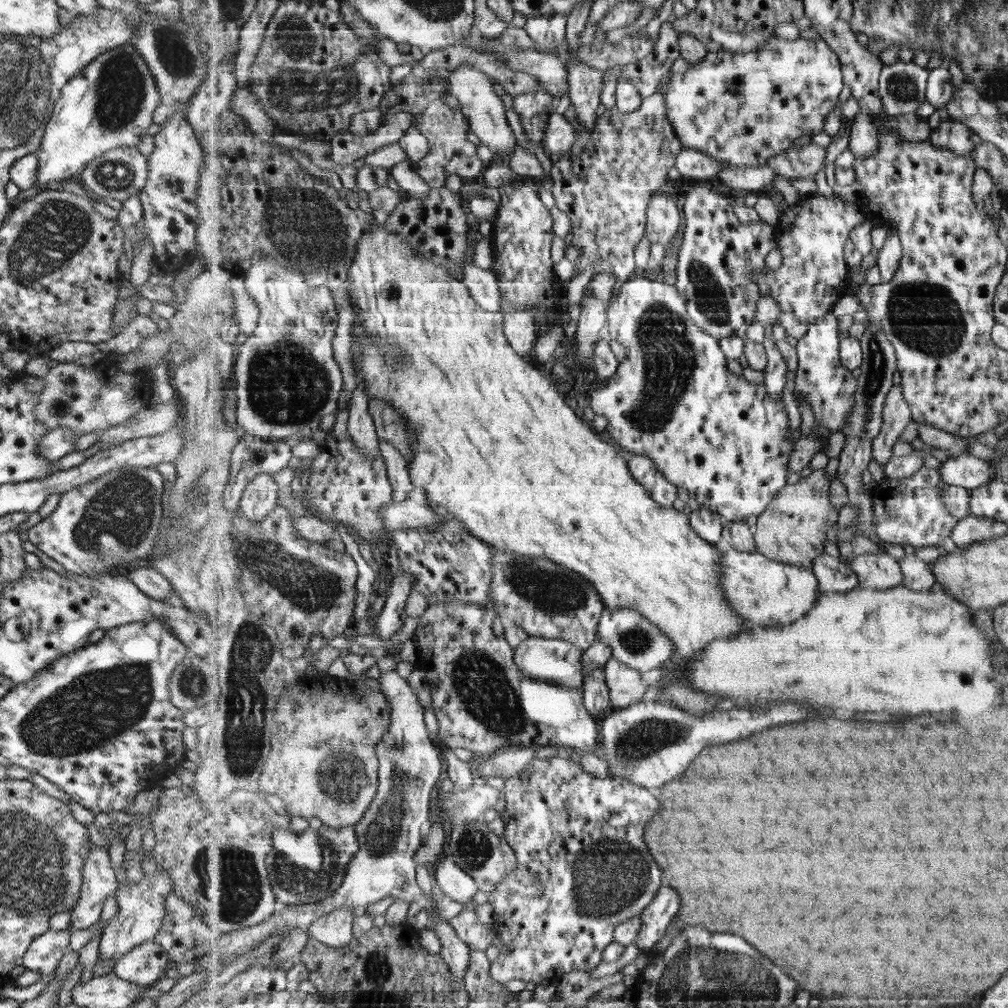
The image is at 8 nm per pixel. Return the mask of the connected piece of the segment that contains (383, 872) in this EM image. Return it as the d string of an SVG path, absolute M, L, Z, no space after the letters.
M392 670L382 672L379 682L391 704L391 726L377 744L377 757L381 761L379 792L364 818L353 825L360 849L347 866L343 884L321 904L280 907L263 924L225 933L221 952L214 944L205 962L213 971L224 972L225 965L240 954L248 954L254 946L272 937L279 929L308 929L315 920L339 907L366 907L389 897L410 904L416 902L422 905L425 902L425 891L417 876L416 855L424 840L423 833L429 825L433 790L444 776L441 754L436 748L439 742L433 740L427 732L425 707L419 704L418 693L409 686L407 679Z

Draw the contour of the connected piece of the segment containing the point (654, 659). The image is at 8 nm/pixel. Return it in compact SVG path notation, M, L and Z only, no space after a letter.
M632 608L605 610L598 626L598 640L612 646L612 658L623 661L623 664L637 670L643 676L659 671L676 655L674 642L658 626Z

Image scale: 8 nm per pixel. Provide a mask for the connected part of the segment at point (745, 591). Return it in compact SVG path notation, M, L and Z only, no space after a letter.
M722 545L722 587L734 608L749 624L766 627L793 624L808 616L820 598L820 582L813 570L777 562L761 552L739 552L732 546Z

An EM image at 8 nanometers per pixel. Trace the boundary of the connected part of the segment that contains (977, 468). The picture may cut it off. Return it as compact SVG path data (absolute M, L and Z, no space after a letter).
M971 454L946 457L939 468L942 479L949 485L977 489L996 479L996 470L989 462Z

